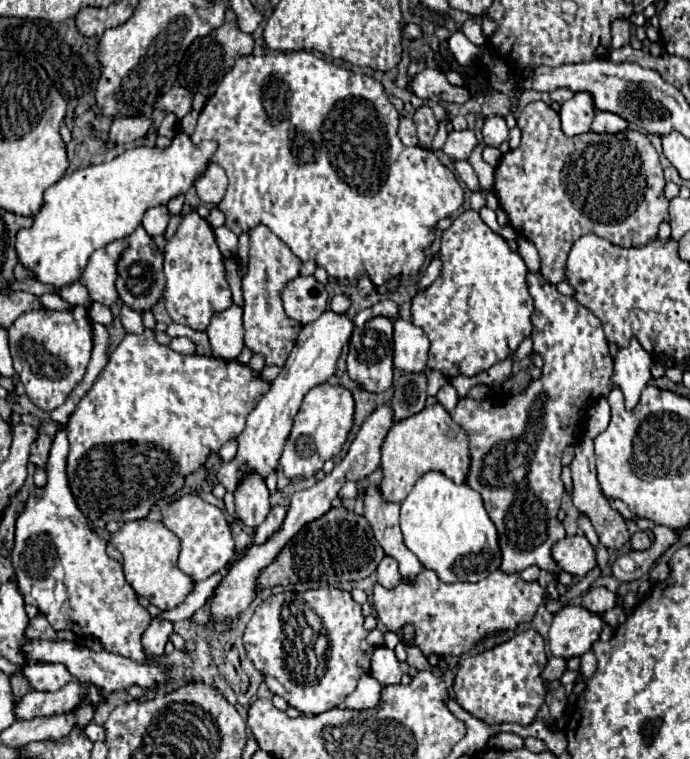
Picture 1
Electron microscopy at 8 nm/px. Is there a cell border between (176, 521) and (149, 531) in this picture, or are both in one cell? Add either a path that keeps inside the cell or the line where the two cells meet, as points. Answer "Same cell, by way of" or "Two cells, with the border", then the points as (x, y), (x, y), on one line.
Two cells, with the border (161, 522), (180, 539), (181, 550), (177, 561), (178, 566), (182, 572), (189, 574), (195, 583)

